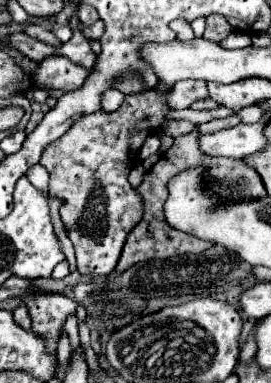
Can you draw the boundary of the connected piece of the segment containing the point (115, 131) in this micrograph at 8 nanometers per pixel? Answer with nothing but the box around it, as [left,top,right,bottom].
[40,91,168,279]

